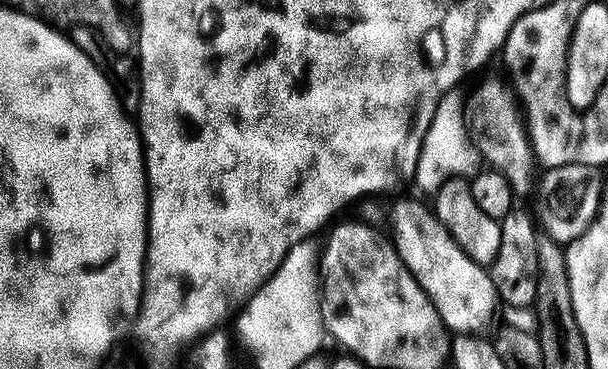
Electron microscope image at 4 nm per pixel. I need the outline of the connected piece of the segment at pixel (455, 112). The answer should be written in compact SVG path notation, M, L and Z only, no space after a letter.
M455 90L442 95L434 111L432 122L428 126L428 134L424 134L414 180L427 194L437 192L438 188L449 180L469 178L480 168L480 153L470 138L464 111L464 96L460 93L461 91Z

